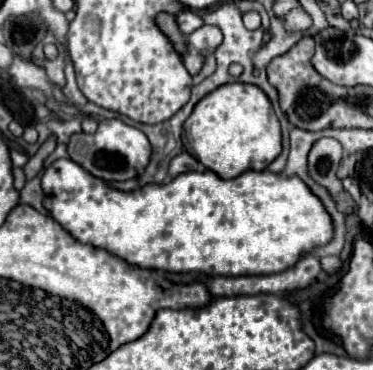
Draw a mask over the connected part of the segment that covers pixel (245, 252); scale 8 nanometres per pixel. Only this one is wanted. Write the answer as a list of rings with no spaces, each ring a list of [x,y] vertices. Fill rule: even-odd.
[[[59,159],[55,161],[51,167],[45,169],[43,179],[41,179],[43,191],[45,191],[45,207],[51,211],[53,219],[57,219],[71,235],[75,235],[75,239],[79,239],[81,243],[89,243],[95,247],[103,247],[107,251],[111,251],[113,255],[119,255],[121,259],[127,259],[127,263],[135,263],[137,267],[149,267],[149,269],[161,269],[161,271],[169,271],[169,273],[189,273],[189,271],[201,271],[207,275],[229,275],[229,277],[239,277],[239,275],[273,275],[273,273],[281,273],[287,271],[289,267],[293,267],[303,255],[311,253],[317,247],[327,245],[333,235],[335,235],[335,227],[331,221],[331,215],[327,213],[327,209],[323,207],[321,199],[317,195],[313,195],[313,191],[297,177],[287,177],[281,173],[273,173],[273,171],[245,171],[243,175],[235,177],[235,179],[219,179],[219,175],[215,175],[213,171],[189,171],[183,175],[177,175],[171,183],[167,185],[145,185],[141,189],[123,193],[117,189],[107,187],[101,179],[93,177],[89,171],[83,171],[83,167],[79,167],[77,163],[73,163],[71,159]]]

